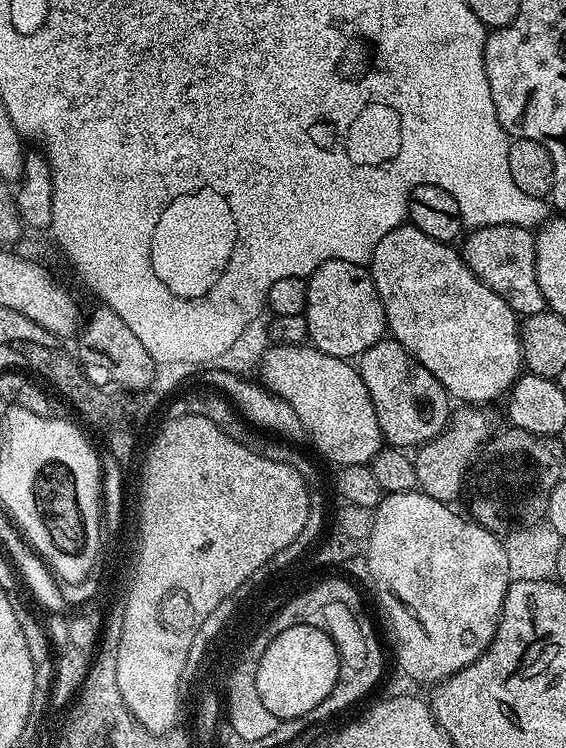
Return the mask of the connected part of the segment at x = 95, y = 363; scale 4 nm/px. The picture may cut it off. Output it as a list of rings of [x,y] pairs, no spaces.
[[[99,306],[92,313],[87,313],[87,323],[81,327],[78,333],[80,340],[80,356],[83,367],[97,381],[107,382],[121,390],[144,390],[149,387],[152,379],[157,379],[158,365],[155,360],[146,354],[146,348],[138,337],[126,326],[124,317],[114,314],[107,306]]]

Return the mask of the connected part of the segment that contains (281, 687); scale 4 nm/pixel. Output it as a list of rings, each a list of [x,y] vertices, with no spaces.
[[[298,625],[278,634],[257,662],[257,688],[262,703],[280,722],[308,716],[340,681],[340,655],[322,629]]]

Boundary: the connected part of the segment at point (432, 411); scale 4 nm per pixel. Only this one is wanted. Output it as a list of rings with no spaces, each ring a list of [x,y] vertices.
[[[385,338],[374,342],[374,346],[358,358],[358,367],[366,390],[370,390],[370,402],[374,402],[380,432],[389,445],[412,450],[435,440],[449,427],[447,390],[397,340]]]

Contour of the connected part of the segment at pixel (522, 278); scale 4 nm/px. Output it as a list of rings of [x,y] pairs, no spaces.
[[[516,224],[510,226],[486,226],[469,231],[463,237],[464,248],[462,255],[465,262],[470,266],[470,270],[490,290],[498,293],[503,300],[508,301],[509,306],[516,311],[517,317],[527,318],[545,311],[544,295],[538,286],[536,277],[536,237],[527,228],[519,228]]]

